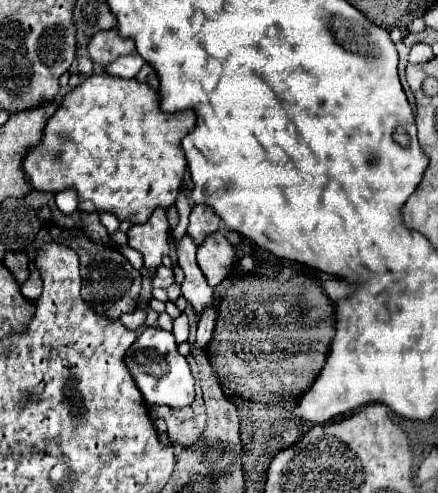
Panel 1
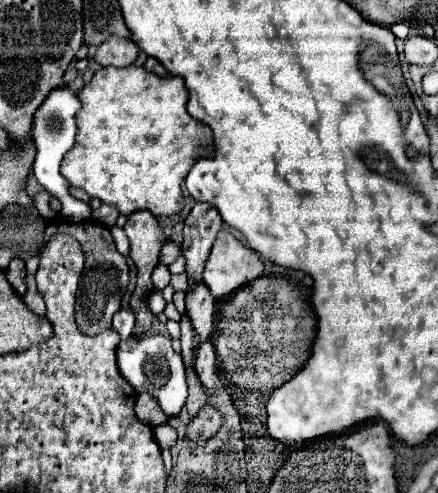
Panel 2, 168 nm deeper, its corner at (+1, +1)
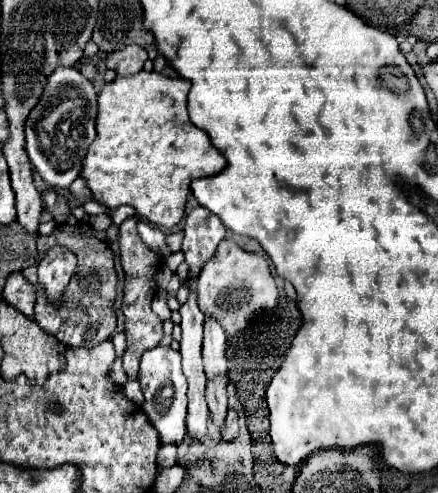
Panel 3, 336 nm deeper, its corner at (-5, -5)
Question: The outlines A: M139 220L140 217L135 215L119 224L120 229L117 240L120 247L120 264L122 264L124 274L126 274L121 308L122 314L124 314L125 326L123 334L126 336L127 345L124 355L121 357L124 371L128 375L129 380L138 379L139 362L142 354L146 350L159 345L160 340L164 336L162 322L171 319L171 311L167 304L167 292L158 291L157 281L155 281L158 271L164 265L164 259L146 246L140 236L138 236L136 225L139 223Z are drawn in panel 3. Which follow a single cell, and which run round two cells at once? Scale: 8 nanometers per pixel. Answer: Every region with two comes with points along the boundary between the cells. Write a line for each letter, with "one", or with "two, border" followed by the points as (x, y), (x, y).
A: two, border (158, 291), (151, 300), (150, 306), (162, 321)

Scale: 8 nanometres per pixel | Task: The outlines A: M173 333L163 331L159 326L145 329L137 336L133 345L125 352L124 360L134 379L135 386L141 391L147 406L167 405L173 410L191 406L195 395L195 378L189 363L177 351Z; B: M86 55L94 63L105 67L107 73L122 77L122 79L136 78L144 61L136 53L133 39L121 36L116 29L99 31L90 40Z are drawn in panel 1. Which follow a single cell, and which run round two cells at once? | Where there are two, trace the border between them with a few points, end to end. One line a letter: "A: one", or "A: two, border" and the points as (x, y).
A: one
B: two, border (135, 52), (117, 57), (105, 67)

